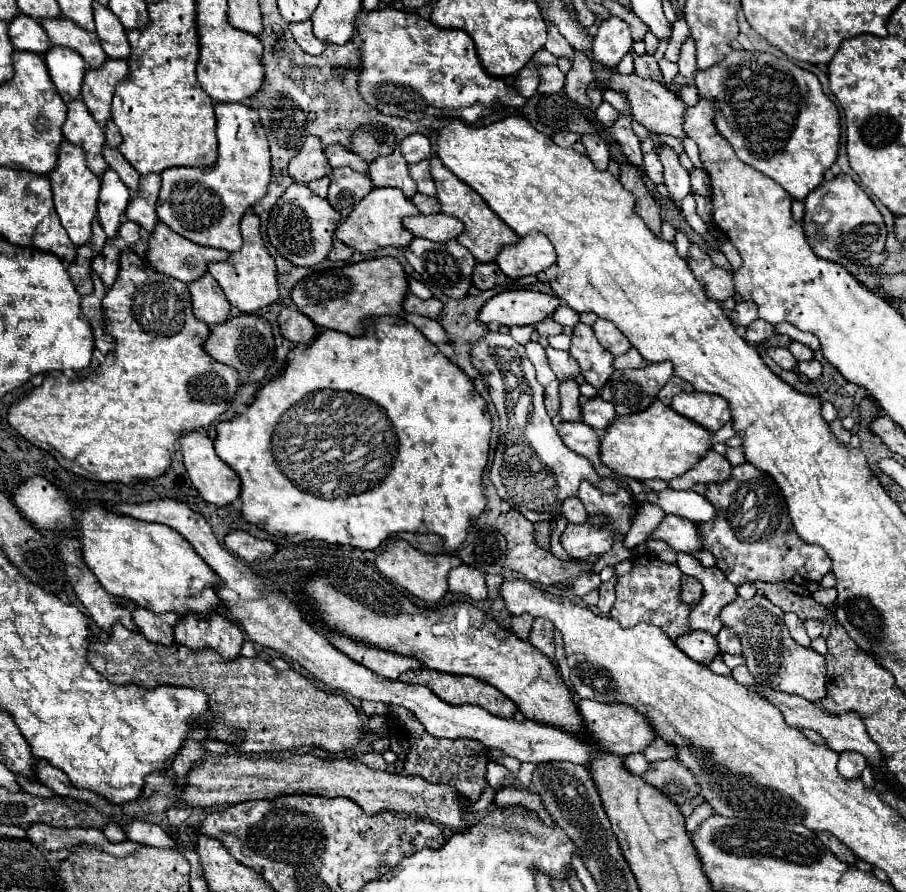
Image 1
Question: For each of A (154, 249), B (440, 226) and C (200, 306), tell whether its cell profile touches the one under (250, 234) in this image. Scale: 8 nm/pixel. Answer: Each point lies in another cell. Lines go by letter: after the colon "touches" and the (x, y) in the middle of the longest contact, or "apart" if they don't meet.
A: touches (215, 260)
B: apart
C: touches (221, 288)

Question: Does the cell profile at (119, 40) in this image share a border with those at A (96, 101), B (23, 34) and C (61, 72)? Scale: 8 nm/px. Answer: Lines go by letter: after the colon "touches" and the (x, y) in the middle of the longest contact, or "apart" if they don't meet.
A: touches (117, 59)
B: apart
C: apart

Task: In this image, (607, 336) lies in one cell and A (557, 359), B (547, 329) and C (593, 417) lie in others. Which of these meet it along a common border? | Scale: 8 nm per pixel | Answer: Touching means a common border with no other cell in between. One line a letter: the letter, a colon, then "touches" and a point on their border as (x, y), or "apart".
A: apart
B: apart
C: apart

